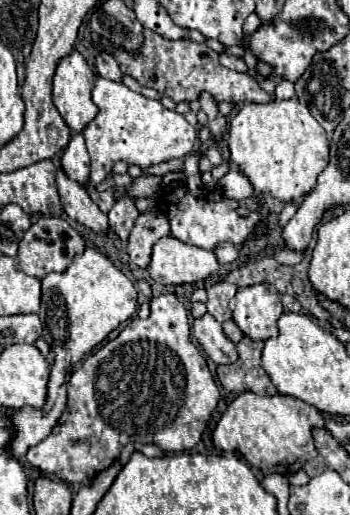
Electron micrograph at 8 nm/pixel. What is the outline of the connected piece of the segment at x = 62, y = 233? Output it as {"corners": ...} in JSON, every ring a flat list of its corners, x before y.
{"corners":[[39,218,23,236,19,244,19,264,27,276,45,278,49,272,65,272,77,254,85,252,85,240,81,234,61,218]]}

